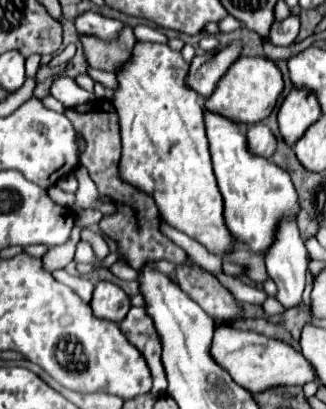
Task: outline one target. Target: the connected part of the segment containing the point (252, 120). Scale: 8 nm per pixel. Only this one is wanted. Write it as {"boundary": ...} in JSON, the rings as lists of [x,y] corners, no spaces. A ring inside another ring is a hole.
{"boundary":[[[242,56],[230,66],[228,74],[218,82],[216,90],[206,102],[206,108],[242,124],[256,124],[270,116],[282,90],[284,90],[282,72],[274,60],[260,58],[260,56],[254,56],[254,58]]]}

